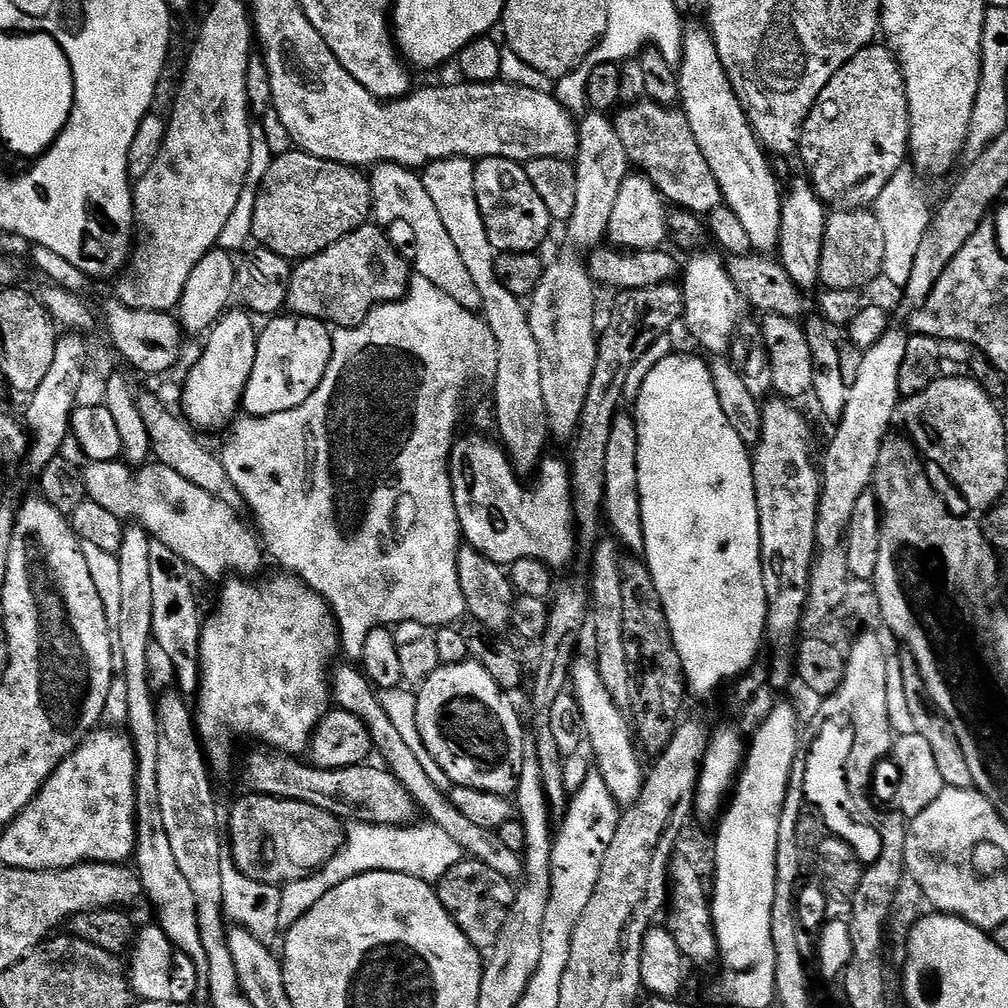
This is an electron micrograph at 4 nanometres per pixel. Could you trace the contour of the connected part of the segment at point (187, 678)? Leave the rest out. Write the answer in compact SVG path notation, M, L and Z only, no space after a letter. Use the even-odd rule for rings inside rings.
M177 564L171 571L160 565L154 568L152 584L153 639L169 653L176 670L176 686L186 698L195 697L200 691L200 630L202 615L193 586L186 582L188 570Z

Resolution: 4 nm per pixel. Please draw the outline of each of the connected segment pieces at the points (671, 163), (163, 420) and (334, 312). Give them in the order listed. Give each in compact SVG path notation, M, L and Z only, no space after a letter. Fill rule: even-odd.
M649 98L642 100L641 104L632 104L614 116L618 138L622 138L622 146L626 146L629 161L633 165L641 164L644 167L641 169L652 174L680 172L680 192L670 196L671 203L697 214L708 213L722 202L720 183L704 157L700 143L694 138L694 130L690 130L686 114L676 106L657 104Z
M152 392L138 394L136 399L136 406L144 425L146 425L155 459L159 463L170 466L171 469L182 474L187 480L202 486L203 489L214 494L219 500L228 500L235 493L235 486L228 476L223 459L203 444L196 436L198 434L193 425L179 415L177 415L178 417L174 416Z
M375 223L363 224L317 256L299 261L287 288L287 311L298 316L315 316L332 326L355 326L361 324L377 304L405 295L410 283L409 261L383 231L387 232Z

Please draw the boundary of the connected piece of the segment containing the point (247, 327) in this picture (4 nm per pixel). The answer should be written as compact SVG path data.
M228 310L207 333L206 339L208 349L201 354L200 361L193 366L192 373L184 384L183 415L200 430L224 427L227 429L237 415L236 408L238 412L241 407L244 387L248 385L252 373L258 328L257 325L252 325L252 320L246 313Z

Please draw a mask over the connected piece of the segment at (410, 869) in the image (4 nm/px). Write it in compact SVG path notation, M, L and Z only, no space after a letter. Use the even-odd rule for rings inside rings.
M369 822L370 824L358 824L347 829L344 843L329 861L320 866L316 871L293 877L287 885L282 888L282 903L278 914L278 929L285 932L292 928L294 922L308 912L319 898L329 893L334 886L340 885L346 878L356 877L360 873L368 872L400 872L409 876L419 876L428 883L437 883L446 874L446 870L454 867L457 862L464 858L463 848L458 846L454 838L450 837L441 827L431 822L425 824L383 824L380 822Z

